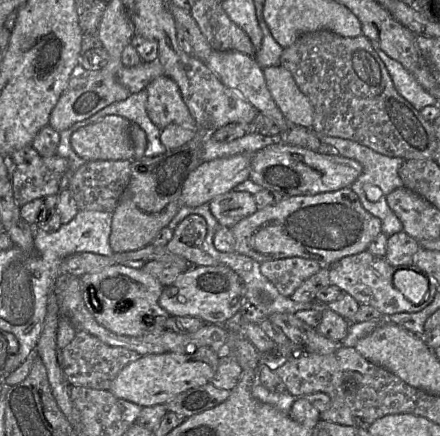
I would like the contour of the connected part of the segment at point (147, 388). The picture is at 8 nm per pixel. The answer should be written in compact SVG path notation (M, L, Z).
M199 347L194 352L147 354L126 365L113 380L110 392L118 398L141 407L165 404L168 400L194 387L211 383L220 356L210 347Z

